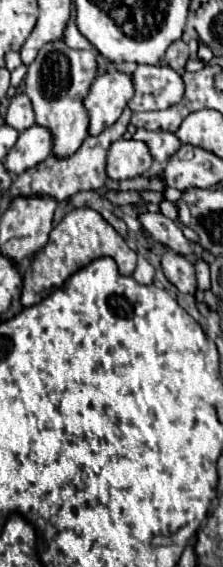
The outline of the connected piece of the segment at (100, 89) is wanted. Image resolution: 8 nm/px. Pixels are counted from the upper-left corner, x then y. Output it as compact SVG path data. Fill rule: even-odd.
M107 71L95 77L87 95L89 133L99 135L115 123L135 93L133 77L123 71Z

